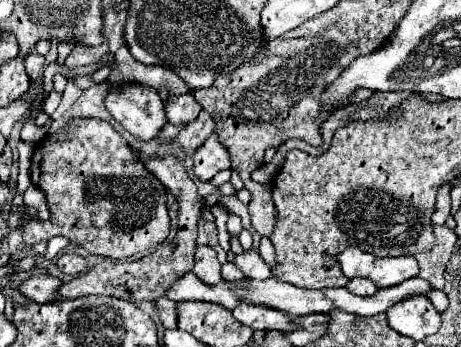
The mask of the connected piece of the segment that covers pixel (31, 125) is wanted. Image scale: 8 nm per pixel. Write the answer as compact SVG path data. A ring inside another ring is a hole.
M29 117L21 129L20 137L30 145L37 145L43 139L43 127L37 127L35 121Z

